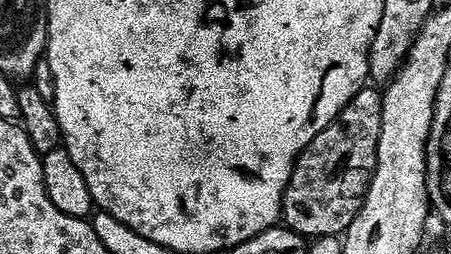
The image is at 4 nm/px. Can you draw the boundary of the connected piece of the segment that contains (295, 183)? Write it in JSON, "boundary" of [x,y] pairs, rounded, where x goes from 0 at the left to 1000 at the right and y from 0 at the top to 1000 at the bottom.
{"boundary":[[[809,335],[776,382],[749,461],[670,587],[625,776],[621,858],[627,890],[676,933],[761,929],[803,807],[834,661],[843,382],[845,362],[831,339]]]}

